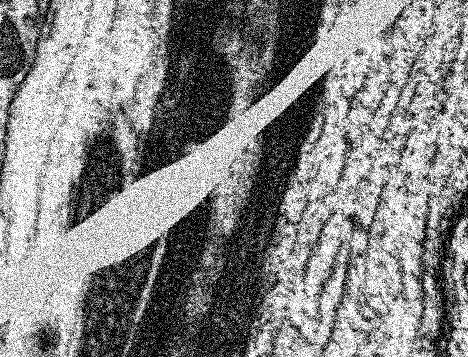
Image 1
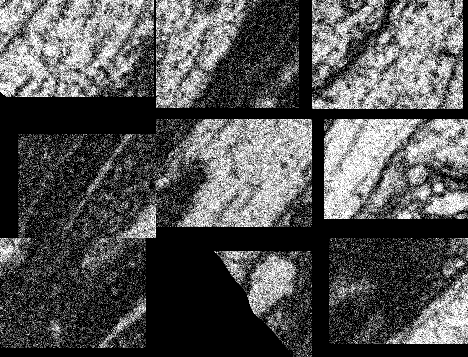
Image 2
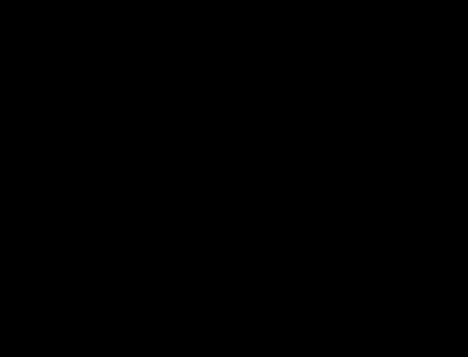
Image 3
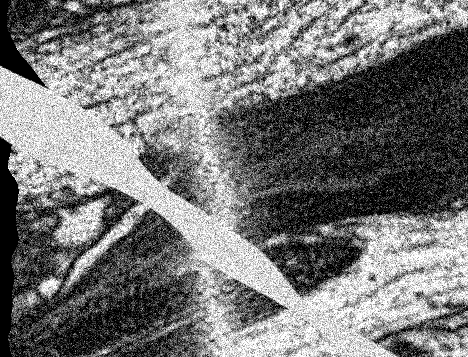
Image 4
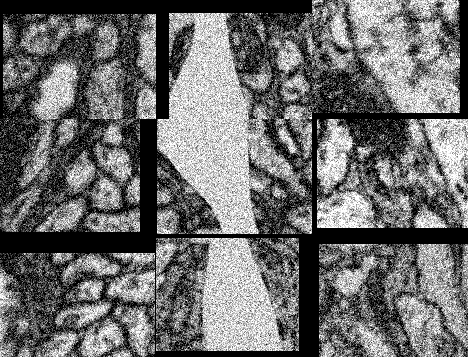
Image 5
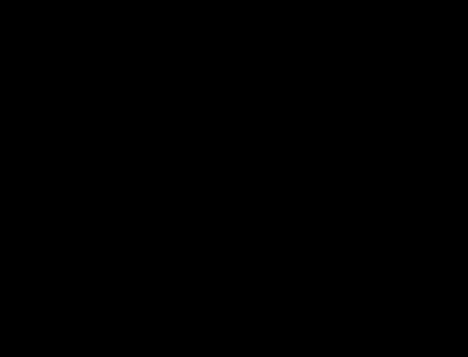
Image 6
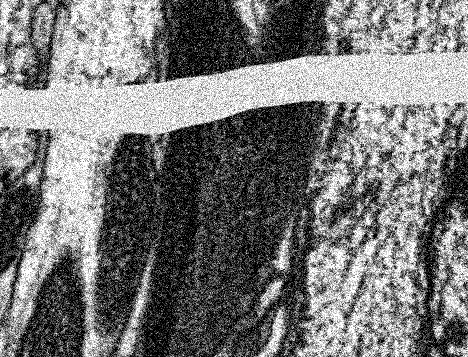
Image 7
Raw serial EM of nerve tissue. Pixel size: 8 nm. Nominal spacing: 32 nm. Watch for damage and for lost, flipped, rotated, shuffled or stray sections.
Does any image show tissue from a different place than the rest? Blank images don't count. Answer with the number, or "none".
5

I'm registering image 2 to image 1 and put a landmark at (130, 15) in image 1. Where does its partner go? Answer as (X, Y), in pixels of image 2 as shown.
(450, 334)

